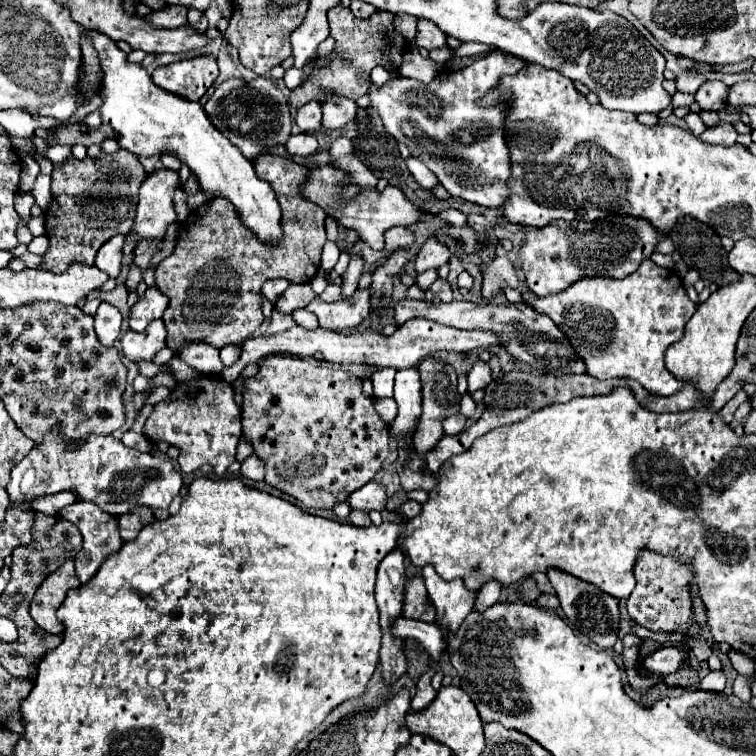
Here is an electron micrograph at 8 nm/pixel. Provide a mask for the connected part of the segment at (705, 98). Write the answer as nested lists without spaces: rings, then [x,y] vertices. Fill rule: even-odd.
[[[706,81],[696,93],[696,103],[704,111],[722,111],[726,99],[728,99],[728,85],[722,81]]]

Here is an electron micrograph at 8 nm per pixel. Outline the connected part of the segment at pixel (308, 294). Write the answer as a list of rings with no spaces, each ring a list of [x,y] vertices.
[[[302,283],[302,285],[290,285],[278,299],[276,309],[282,313],[292,313],[296,309],[306,307],[312,299],[316,297],[316,293],[312,291],[310,283]]]

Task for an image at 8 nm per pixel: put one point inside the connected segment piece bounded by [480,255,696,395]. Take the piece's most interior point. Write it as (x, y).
(621, 327)

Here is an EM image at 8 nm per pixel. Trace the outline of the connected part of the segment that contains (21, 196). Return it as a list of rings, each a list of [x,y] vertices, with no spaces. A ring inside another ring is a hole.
[[[20,192],[15,197],[14,207],[19,216],[22,218],[22,222],[24,224],[28,224],[31,219],[31,207],[34,203],[34,196],[30,192]]]

